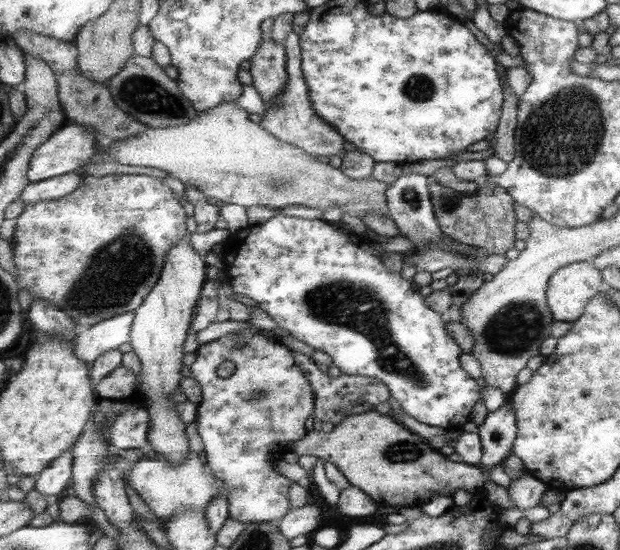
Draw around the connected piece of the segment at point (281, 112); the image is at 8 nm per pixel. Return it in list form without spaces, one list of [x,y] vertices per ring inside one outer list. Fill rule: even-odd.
[[[292,33],[292,35],[286,38],[284,43],[287,49],[287,72],[288,81],[286,82],[283,92],[273,101],[273,104],[268,105],[268,109],[265,114],[262,115],[260,124],[266,130],[269,131],[274,137],[291,143],[300,149],[306,151],[313,156],[325,155],[328,158],[334,157],[334,155],[345,155],[346,151],[346,138],[338,133],[335,127],[332,127],[325,119],[322,119],[319,115],[316,115],[312,100],[310,99],[310,90],[306,83],[306,78],[302,69],[303,66],[303,51],[301,46],[301,37]]]

